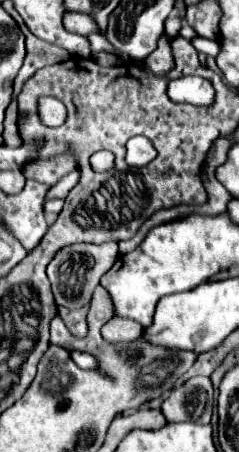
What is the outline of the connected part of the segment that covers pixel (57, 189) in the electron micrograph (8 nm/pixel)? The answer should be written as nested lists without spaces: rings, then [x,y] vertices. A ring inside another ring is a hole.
[[[74,171],[74,173],[68,173],[64,179],[60,179],[52,189],[49,189],[46,194],[45,201],[50,199],[59,198],[64,199],[66,195],[68,195],[68,191],[78,183],[78,179],[80,179],[80,175],[78,175],[78,171]]]

